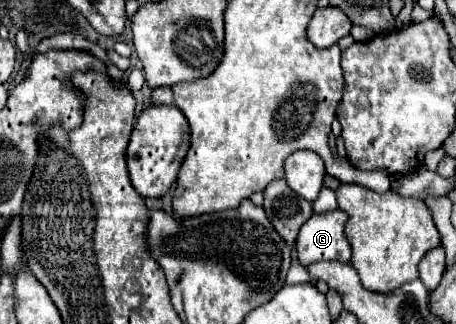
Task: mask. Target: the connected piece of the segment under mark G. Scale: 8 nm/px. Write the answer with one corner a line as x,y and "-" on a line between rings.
336,209
324,215
312,215
302,225
296,245
300,265
308,267
318,261
350,261
352,249
344,235
346,217
344,211

